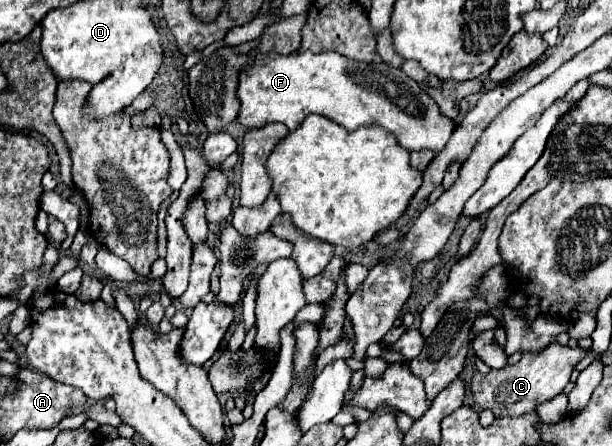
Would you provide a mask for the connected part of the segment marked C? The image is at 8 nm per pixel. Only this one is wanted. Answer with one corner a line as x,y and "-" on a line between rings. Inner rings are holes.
554,342
540,354
524,354
518,364
514,366
504,366
500,370
490,370
488,374
480,374
478,370
472,376
470,390
474,398
474,406
478,410
492,410
496,418
518,418
528,412
534,412
536,406
552,400
558,396
564,386
570,380
570,374
574,372
576,364
586,358
590,350
586,348
570,348
570,346
560,346

